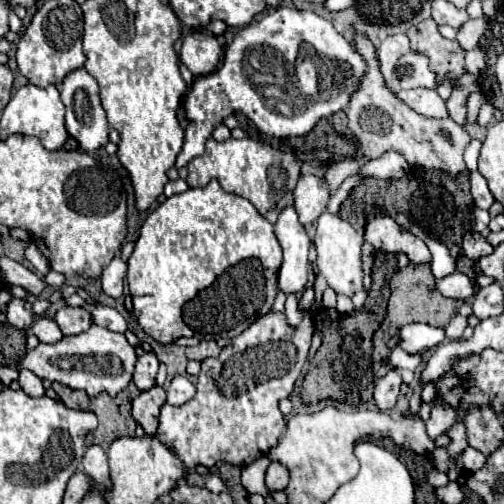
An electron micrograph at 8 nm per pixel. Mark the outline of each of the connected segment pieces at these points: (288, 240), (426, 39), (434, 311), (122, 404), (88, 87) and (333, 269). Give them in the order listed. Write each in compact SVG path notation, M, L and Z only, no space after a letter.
M293 206L279 212L275 236L283 248L283 264L279 268L279 290L283 294L301 294L309 278L309 236L297 220Z
M433 18L413 26L407 32L411 40L411 48L417 52L423 52L431 60L431 70L437 74L437 80L441 84L443 76L449 72L451 82L453 78L461 76L463 70L463 50L455 40L445 40L437 32L437 22Z
M407 264L405 268L397 270L393 274L389 288L391 288L391 296L389 296L389 302L387 302L387 316L385 316L385 322L381 324L381 328L375 332L375 346L373 346L373 360L375 362L383 362L389 356L389 350L395 348L397 338L399 338L399 330L405 324L427 322L431 326L445 328L449 324L449 320L457 314L455 300L445 298L437 290L429 264Z
M131 382L123 392L117 394L117 398L111 398L107 394L93 398L91 408L95 408L99 426L87 434L85 442L99 444L103 450L107 450L115 438L135 436L137 422L131 416L131 402L135 396L139 396L139 388L135 388Z
M79 68L65 76L65 80L61 84L61 100L67 108L67 114L65 114L67 132L71 138L75 138L79 142L79 146L85 152L95 152L97 148L101 148L109 142L109 124L107 124L107 116L105 116L105 110L99 100L99 88L97 88L95 78L89 76L85 68Z
M323 212L317 220L317 234L315 234L315 248L317 248L317 270L327 280L327 284L337 294L353 296L363 286L363 270L361 270L361 234L337 214Z

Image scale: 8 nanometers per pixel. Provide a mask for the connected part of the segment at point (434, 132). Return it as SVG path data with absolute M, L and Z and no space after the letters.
M357 38L355 40L355 48L357 52L361 52L361 56L367 62L367 74L359 86L359 90L351 96L351 104L345 110L347 118L349 118L349 128L351 133L363 148L363 155L355 162L347 162L347 164L331 164L325 172L325 180L329 186L329 192L335 194L337 188L341 186L341 182L349 176L353 176L367 160L377 159L383 152L387 150L399 150L401 154L405 154L407 162L411 166L421 166L421 168L433 168L433 170L445 170L451 176L457 176L459 172L465 170L465 162L463 162L463 150L467 146L467 142L471 140L469 134L465 132L463 126L455 124L451 118L443 118L443 120L433 120L433 118L423 118L419 114L415 114L409 106L405 106L387 86L385 80L379 72L379 64L377 64L377 54L373 44L367 38Z

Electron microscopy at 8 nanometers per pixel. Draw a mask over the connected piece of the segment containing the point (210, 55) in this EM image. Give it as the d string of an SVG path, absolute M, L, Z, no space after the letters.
M191 30L183 38L181 46L181 62L193 72L193 76L205 76L219 66L223 56L223 48L213 34L205 34L205 30Z

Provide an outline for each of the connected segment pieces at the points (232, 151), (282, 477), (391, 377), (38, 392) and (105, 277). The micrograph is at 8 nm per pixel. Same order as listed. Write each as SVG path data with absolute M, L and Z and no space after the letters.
M209 138L205 144L205 152L193 158L187 164L187 170L189 170L187 184L191 188L205 186L211 178L215 178L219 180L223 190L247 198L261 214L265 214L267 210L275 208L275 204L283 194L295 188L301 162L297 160L295 154L271 148L269 144L259 140L229 138L225 142L215 142L213 138Z
M271 462L271 466L267 468L267 474L265 474L265 484L271 492L285 490L289 484L287 468L283 468L283 464L279 464L279 462Z
M391 368L377 384L375 384L375 404L379 410L391 410L397 402L399 396L399 386L401 386L401 376L395 368Z
M19 370L19 384L21 384L21 390L33 398L39 398L39 396L45 396L45 388L43 388L43 382L39 376L35 376L31 370Z
M115 256L111 260L109 266L103 268L103 274L101 274L101 288L107 296L111 298L119 298L123 294L123 278L125 278L125 272L127 272L127 264Z

